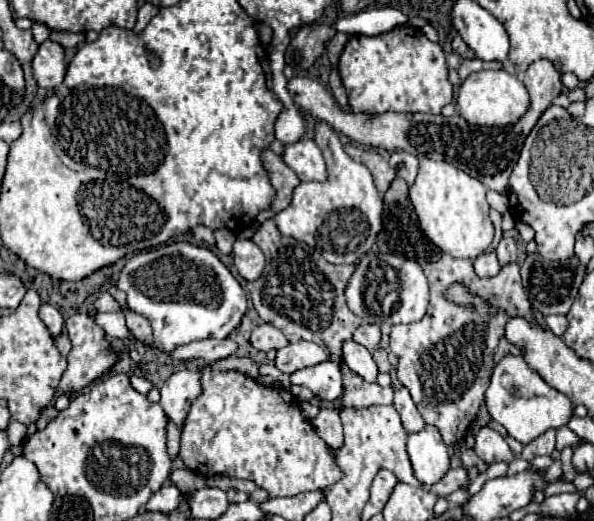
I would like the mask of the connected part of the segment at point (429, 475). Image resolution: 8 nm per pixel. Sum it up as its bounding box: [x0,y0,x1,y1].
[407,426,449,484]

